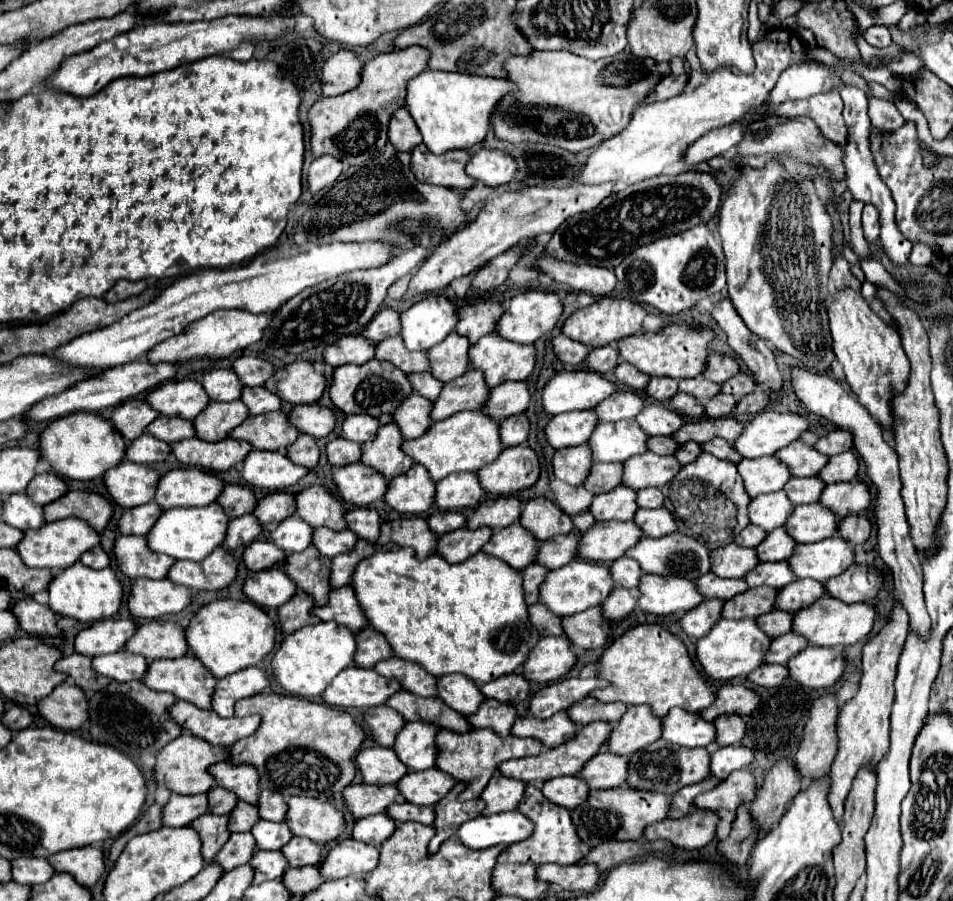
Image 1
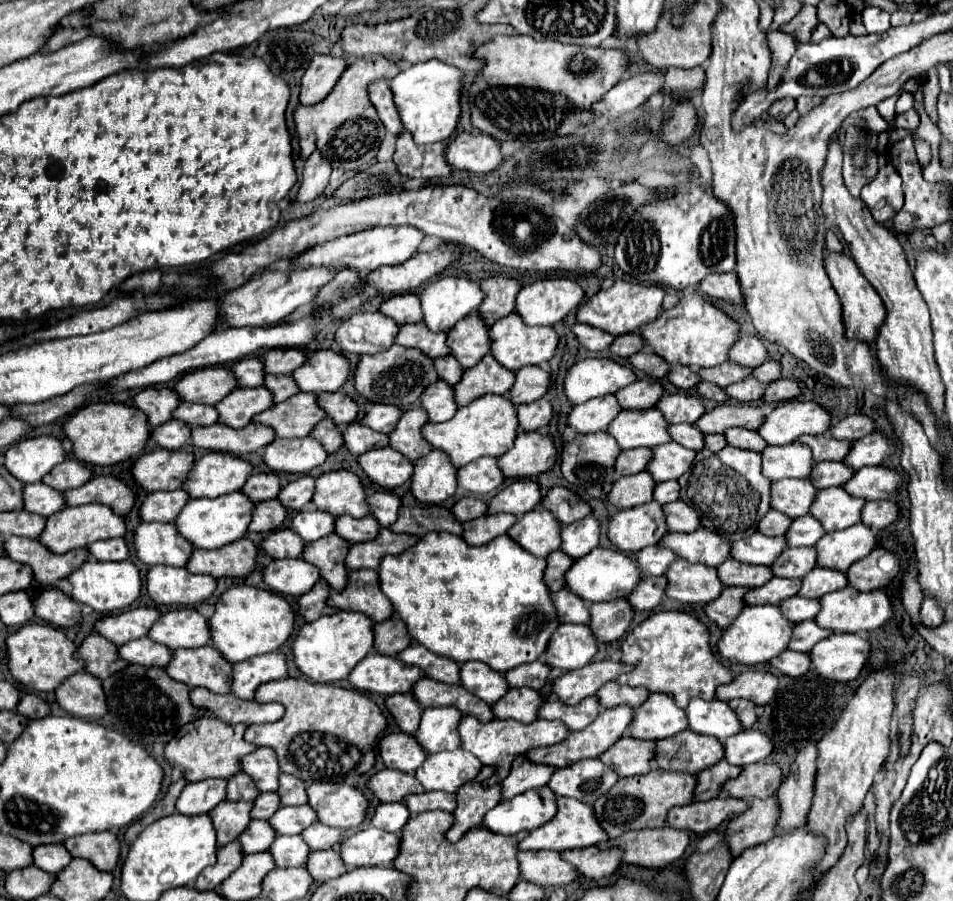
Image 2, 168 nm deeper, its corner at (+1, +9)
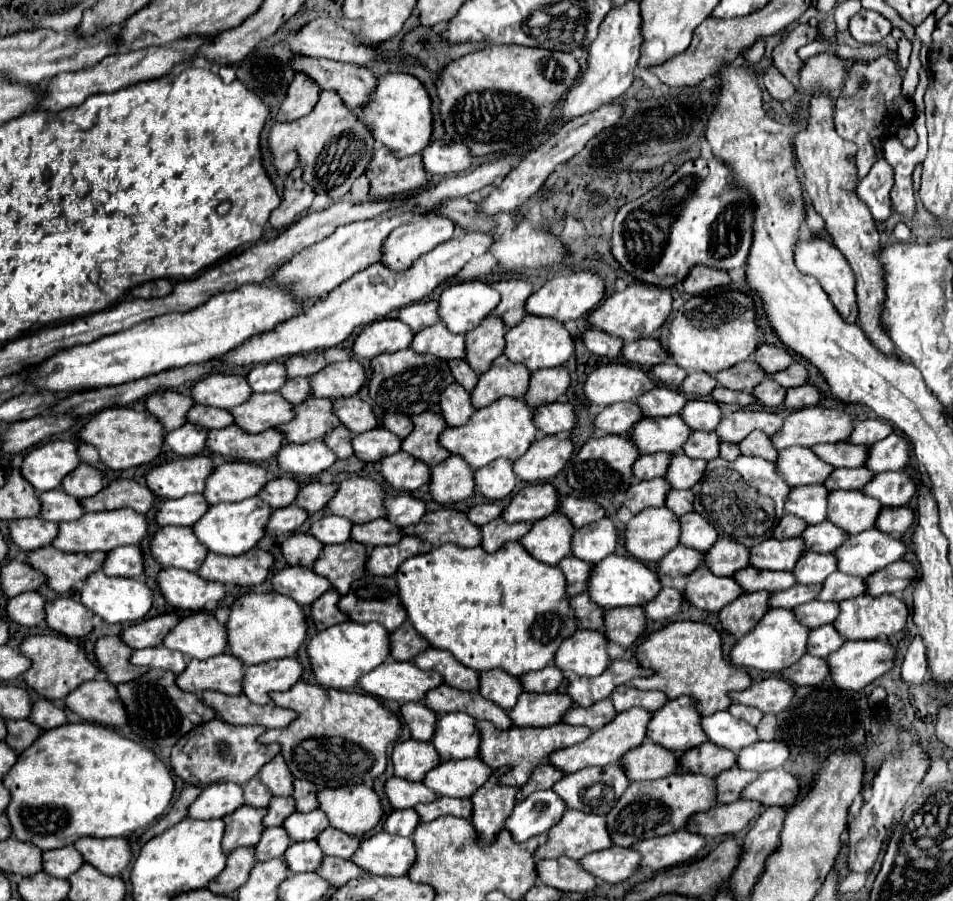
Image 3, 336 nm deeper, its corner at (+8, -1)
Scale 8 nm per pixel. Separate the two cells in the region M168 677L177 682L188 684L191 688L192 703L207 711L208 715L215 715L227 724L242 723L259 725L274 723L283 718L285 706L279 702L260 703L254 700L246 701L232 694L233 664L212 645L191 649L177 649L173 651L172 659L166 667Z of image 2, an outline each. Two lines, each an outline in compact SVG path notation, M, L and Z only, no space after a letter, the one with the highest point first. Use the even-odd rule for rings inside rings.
M212 645L173 651L166 671L172 680L188 684L191 689L204 687L217 694L232 693L233 664L221 654L217 647Z
M204 687L191 689L190 698L192 703L206 710L208 715L215 715L227 724L274 723L281 720L286 712L285 706L279 702L246 701L235 694L217 694Z

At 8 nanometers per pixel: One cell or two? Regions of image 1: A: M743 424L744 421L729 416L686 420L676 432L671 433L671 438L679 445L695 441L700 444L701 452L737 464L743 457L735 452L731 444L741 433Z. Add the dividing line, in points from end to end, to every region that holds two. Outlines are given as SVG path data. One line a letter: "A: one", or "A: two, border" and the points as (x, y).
A: two, border (700, 444), (714, 437), (726, 440), (730, 444)

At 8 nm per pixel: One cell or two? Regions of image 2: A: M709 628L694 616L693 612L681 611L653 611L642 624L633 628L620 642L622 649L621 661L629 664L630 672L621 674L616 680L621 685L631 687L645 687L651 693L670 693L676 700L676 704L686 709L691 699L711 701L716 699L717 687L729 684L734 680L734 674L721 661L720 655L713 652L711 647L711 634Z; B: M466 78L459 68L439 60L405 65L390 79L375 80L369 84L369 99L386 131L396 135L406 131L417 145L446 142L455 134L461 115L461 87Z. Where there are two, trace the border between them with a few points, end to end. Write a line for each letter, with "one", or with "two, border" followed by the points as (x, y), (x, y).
A: one
B: two, border (390, 81), (389, 88), (392, 94), (392, 101), (404, 130)

